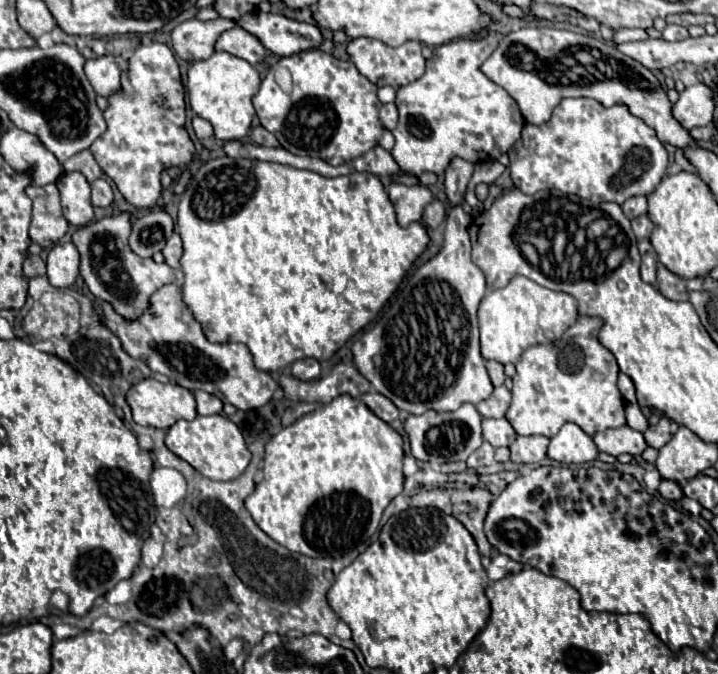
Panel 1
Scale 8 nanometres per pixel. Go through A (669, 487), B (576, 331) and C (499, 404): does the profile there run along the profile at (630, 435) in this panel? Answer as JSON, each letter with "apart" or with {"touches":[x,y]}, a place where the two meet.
{"A":"apart","B":{"touches":[608,428]},"C":"apart"}

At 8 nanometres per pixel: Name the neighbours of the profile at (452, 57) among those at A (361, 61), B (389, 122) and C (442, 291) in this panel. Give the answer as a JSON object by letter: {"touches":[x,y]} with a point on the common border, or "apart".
{"A":{"touches":[415,79]},"B":{"touches":[397,115]},"C":{"touches":[452,160]}}

